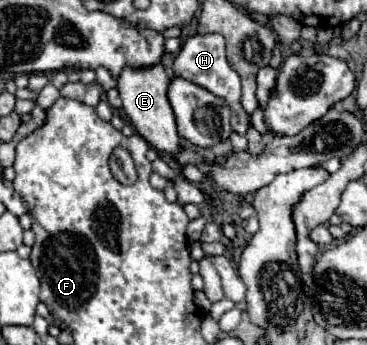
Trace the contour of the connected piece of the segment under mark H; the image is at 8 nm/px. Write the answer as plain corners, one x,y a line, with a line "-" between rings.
196,34
192,38
188,38
182,46
182,50
178,52
176,60
174,60
174,76
186,78
202,88
206,88
208,92
224,98
232,110
232,130
238,134
244,134
248,128
248,114
240,104
240,78
238,74
228,66
226,60
226,48
224,48
224,38
220,34

